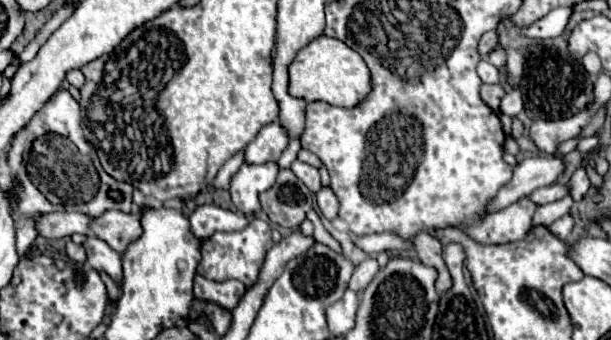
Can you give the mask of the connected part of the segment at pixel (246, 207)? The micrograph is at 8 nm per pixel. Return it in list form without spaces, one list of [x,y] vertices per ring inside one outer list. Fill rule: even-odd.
[[[243,162],[241,168],[237,170],[237,174],[233,174],[231,186],[229,186],[229,194],[231,194],[237,210],[241,210],[245,216],[251,216],[253,212],[261,210],[257,196],[259,196],[259,192],[263,192],[275,184],[277,172],[279,172],[279,168],[275,162],[267,162],[267,164]]]

